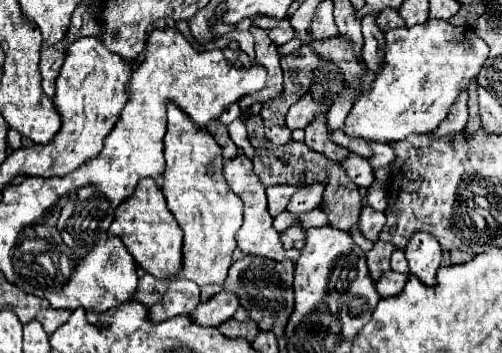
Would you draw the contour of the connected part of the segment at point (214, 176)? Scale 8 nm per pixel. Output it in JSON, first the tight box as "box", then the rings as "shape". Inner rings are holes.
{"box":[163,104,243,286],"shape":[[[175,104],[167,108],[169,124],[165,134],[165,184],[163,194],[169,212],[181,226],[183,238],[183,270],[171,280],[187,278],[197,286],[223,284],[231,266],[231,254],[237,248],[235,234],[243,222],[243,204],[229,188],[223,176],[223,156],[215,138],[205,130],[195,130],[189,116]]]}

